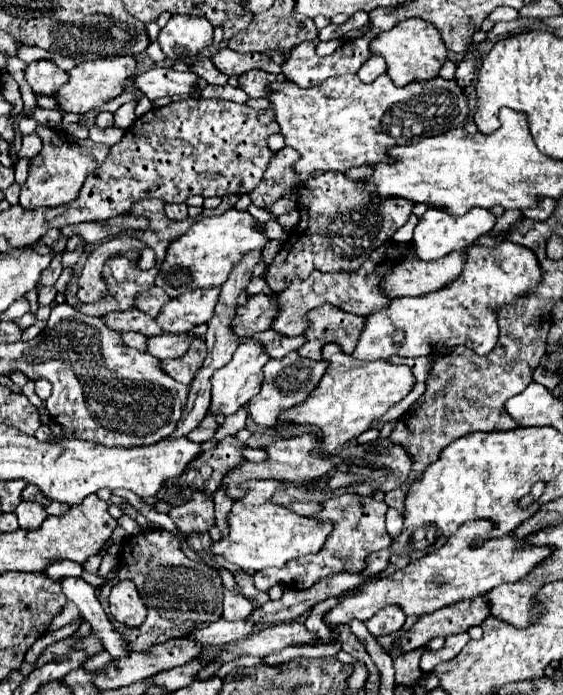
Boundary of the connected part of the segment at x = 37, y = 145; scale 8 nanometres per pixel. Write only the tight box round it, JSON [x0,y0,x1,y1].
[19,133,41,159]

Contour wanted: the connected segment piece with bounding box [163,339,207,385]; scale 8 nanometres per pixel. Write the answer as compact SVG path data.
M195 339L189 353L185 353L185 357L179 359L169 359L163 361L165 365L165 373L169 373L175 381L183 383L183 385L191 385L195 373L201 369L203 361L205 361L205 341L203 339Z

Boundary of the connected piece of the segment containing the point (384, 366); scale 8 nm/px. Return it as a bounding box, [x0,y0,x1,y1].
[281,343,415,453]

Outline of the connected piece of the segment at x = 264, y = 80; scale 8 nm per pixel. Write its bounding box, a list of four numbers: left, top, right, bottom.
[239,69,287,97]

